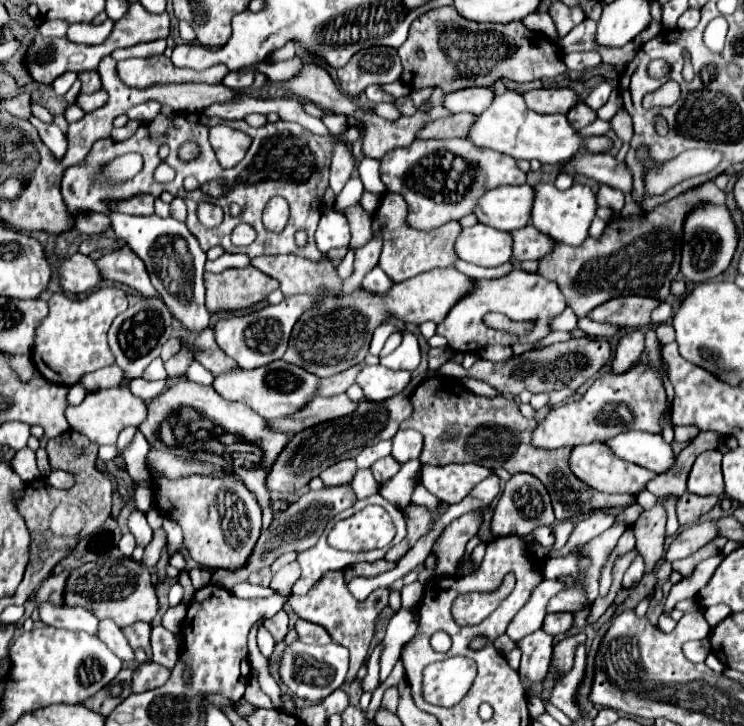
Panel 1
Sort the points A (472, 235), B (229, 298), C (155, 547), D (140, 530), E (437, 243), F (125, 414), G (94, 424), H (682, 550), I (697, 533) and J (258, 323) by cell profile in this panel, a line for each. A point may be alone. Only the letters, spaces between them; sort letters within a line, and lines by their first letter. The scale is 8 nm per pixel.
A
B
C
D
E
F G
H I
J

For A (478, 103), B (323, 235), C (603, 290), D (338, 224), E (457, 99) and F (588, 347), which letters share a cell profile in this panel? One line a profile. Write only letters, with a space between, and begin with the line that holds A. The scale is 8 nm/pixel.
A E
B D
C
F

